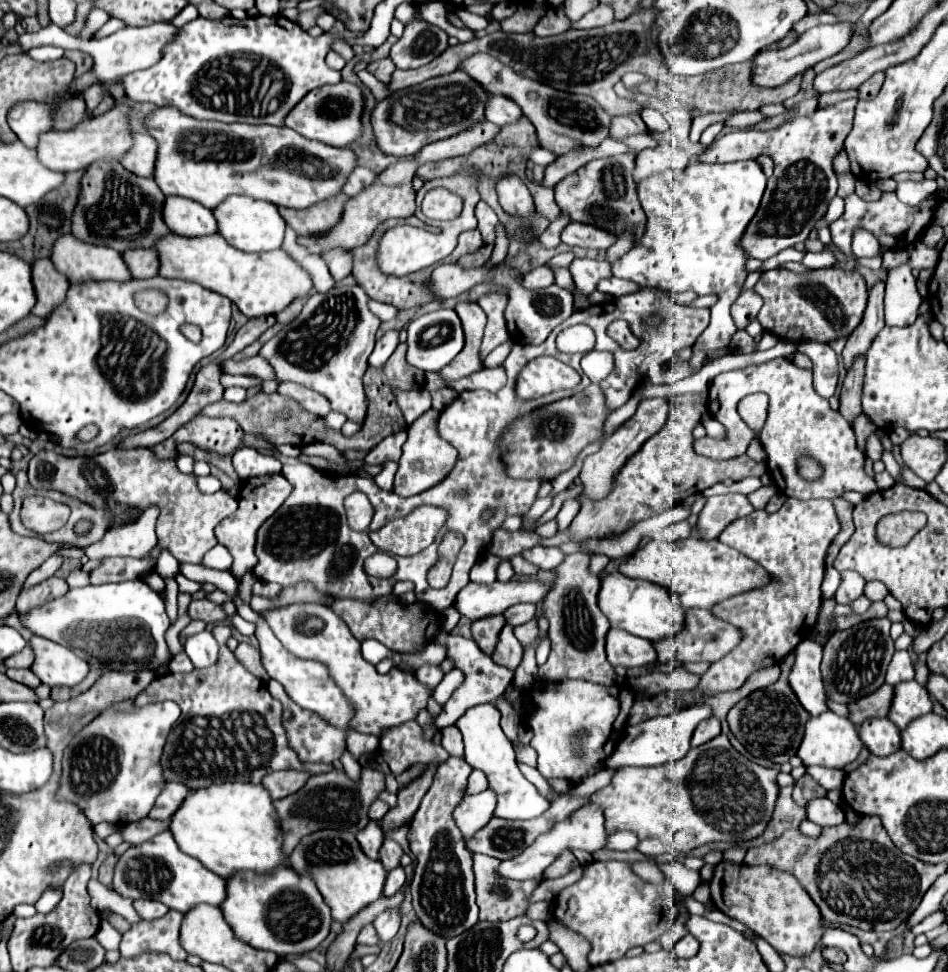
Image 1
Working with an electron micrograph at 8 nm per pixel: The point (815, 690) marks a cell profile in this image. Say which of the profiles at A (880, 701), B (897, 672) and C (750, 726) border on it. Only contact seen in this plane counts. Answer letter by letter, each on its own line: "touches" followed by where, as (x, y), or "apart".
A: apart
B: apart
C: touches (793, 689)

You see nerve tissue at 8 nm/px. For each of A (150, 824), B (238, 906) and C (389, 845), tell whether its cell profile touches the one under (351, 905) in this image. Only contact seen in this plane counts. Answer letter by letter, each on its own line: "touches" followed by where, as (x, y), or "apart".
A: apart
B: touches (315, 887)
C: touches (383, 865)

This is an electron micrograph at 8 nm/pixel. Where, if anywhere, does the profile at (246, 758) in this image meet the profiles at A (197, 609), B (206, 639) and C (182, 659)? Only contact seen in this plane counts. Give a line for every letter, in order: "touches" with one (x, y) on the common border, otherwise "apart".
A: touches (218, 622)
B: touches (219, 650)
C: touches (181, 673)

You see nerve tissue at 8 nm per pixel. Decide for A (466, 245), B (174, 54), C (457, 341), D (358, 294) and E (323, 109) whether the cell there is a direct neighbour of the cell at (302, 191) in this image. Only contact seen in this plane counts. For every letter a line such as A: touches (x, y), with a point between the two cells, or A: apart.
A: apart
B: touches (215, 120)
C: apart
D: apart
E: touches (314, 139)

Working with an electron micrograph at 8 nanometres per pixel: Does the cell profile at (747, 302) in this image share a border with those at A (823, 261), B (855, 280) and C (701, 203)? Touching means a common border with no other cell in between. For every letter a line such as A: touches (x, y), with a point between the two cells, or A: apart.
A: apart
B: touches (762, 301)
C: touches (731, 314)

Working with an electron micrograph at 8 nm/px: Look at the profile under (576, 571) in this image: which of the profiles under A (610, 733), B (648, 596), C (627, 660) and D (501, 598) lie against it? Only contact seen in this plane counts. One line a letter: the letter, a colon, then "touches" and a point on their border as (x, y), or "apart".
A: touches (587, 681)
B: touches (599, 606)
C: touches (605, 650)
D: touches (548, 591)

